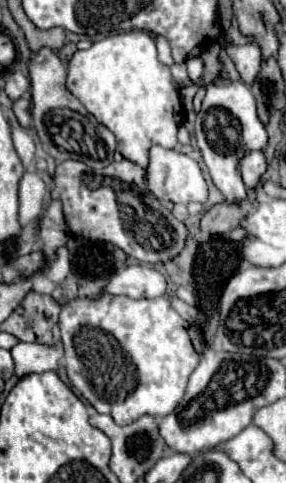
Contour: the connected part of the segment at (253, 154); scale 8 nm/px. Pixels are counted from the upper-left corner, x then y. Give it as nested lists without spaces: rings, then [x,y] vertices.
[[[247,151],[241,161],[239,161],[239,167],[241,167],[241,175],[243,175],[243,183],[247,187],[253,187],[257,185],[259,177],[265,173],[267,165],[265,165],[265,157],[261,151]]]

